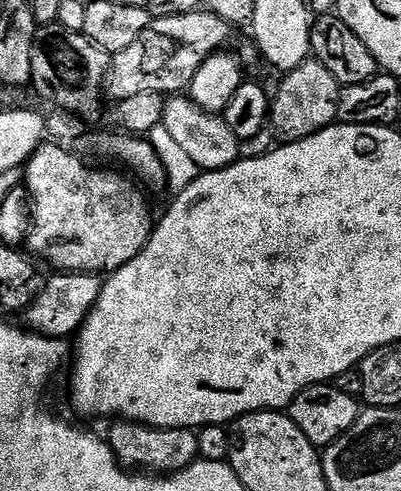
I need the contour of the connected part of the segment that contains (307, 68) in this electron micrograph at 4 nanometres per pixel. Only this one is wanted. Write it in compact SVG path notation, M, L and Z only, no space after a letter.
M316 59L304 61L290 73L284 74L280 80L277 93L275 89L269 106L269 125L278 142L290 145L302 141L337 121L343 86L337 82L335 75L331 75L331 71L327 71L327 67L323 67L323 63Z

